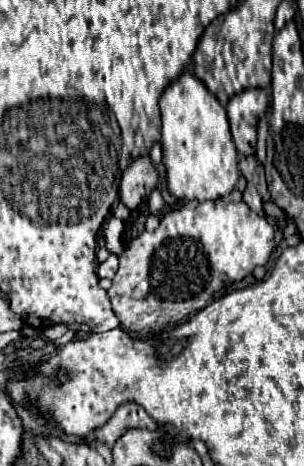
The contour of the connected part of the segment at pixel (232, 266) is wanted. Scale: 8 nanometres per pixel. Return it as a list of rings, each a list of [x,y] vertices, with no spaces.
[[[198,202],[188,204],[182,210],[164,214],[160,226],[154,232],[142,232],[120,256],[120,268],[112,278],[112,288],[108,296],[112,300],[112,310],[120,318],[120,324],[128,332],[146,334],[150,330],[162,330],[190,314],[202,310],[214,300],[214,294],[226,282],[238,282],[252,274],[256,266],[264,266],[274,250],[274,230],[266,218],[252,212],[244,202]]]

